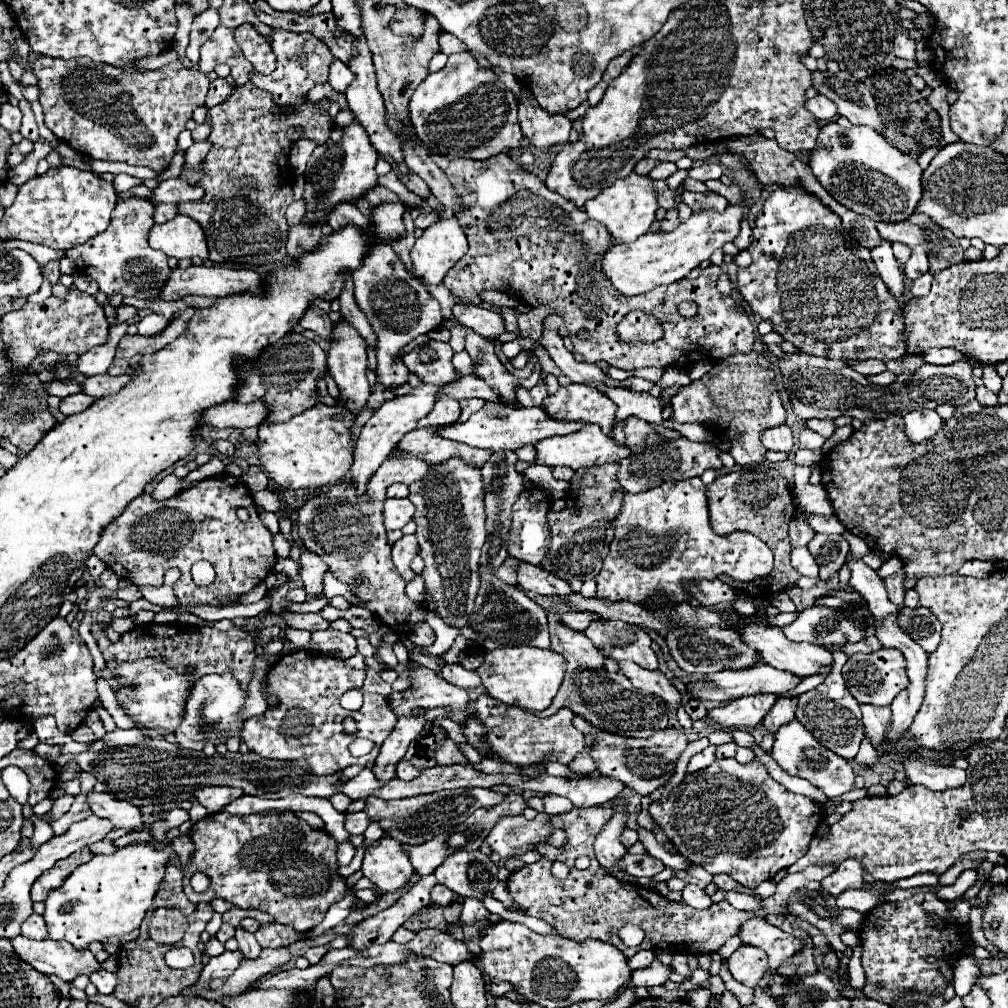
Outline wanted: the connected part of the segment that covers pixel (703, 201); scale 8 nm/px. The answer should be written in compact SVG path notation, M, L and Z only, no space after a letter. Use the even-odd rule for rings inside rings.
M680 192L678 194L680 200L684 204L688 204L692 208L692 212L700 212L700 210L714 210L714 212L724 212L724 208L728 206L728 200L720 194L698 194L698 192Z

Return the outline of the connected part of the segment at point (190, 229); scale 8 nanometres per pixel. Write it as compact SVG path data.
M178 214L170 222L154 224L150 246L172 258L190 258L194 262L208 258L208 246L202 228L190 216Z

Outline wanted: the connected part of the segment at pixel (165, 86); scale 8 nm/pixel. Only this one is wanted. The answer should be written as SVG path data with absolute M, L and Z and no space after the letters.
M38 56L32 64L38 76L38 86L42 90L40 104L44 108L44 124L62 142L72 146L80 156L98 158L108 162L126 162L132 166L150 166L162 172L174 158L178 150L178 134L186 128L196 106L204 104L208 92L208 76L200 70L184 68L180 62L168 64L158 70L136 70L122 72L110 68L108 64L96 64L92 60L58 60L48 56Z

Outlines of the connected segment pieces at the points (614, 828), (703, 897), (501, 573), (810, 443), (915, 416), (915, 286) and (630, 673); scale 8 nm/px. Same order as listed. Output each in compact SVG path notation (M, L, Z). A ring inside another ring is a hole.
M618 802L618 806L614 806L614 816L612 820L604 826L604 830L596 836L594 842L594 852L596 852L596 860L608 868L608 870L616 870L622 872L620 868L620 860L624 858L624 854L628 852L626 846L620 842L620 832L626 824L626 810L624 810L626 802Z
M688 884L682 890L682 900L686 904L690 904L692 908L696 908L696 910L704 910L704 908L710 908L712 906L712 898L704 892L704 888L700 888L696 884Z
M508 556L504 560L504 564L496 570L496 578L498 580L504 580L506 584L516 584L516 566L518 566L518 560Z
M804 428L804 430L800 432L800 436L798 436L798 442L800 442L800 446L802 446L802 448L808 448L808 450L818 450L818 448L822 448L824 438L820 438L816 432L812 432L812 430Z
M916 410L916 412L908 412L904 416L904 432L908 442L912 444L920 444L926 440L932 440L932 436L936 436L936 432L944 426L944 420L936 414L936 410Z
M926 272L924 276L920 276L918 280L912 282L912 288L910 288L912 296L914 296L914 298L922 298L922 296L926 296L926 294L930 292L930 284L932 284L932 274Z
M618 662L620 664L620 672L630 678L630 682L640 690L640 692L648 692L648 694L654 694L654 696L660 696L668 708L678 708L680 702L682 702L682 694L670 684L670 680L664 676L664 672L660 670L646 670L646 668L640 668L638 664L634 662Z

